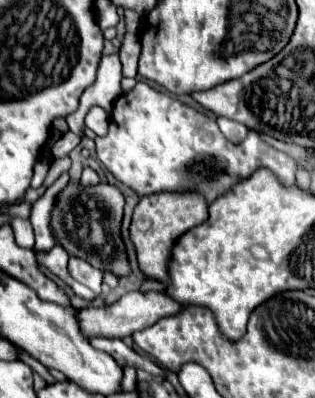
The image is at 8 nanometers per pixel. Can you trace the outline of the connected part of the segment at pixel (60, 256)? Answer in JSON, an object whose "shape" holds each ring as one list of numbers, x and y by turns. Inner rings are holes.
{"shape":[[54,246,50,252,44,252,44,254,38,254,36,256,38,262,42,266,46,266,52,274,56,274,66,286,72,288,72,292,84,300,92,300,92,298,86,298,84,296,84,286,78,284,70,274,68,274,68,254,60,248,60,246]]}

